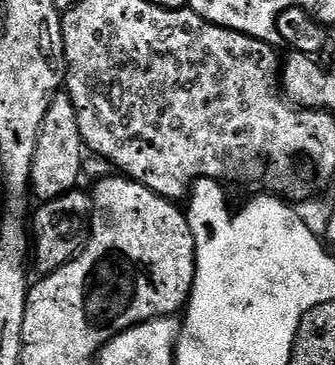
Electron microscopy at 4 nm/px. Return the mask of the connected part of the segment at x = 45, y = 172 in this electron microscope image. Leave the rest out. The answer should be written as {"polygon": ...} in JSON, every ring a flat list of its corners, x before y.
{"polygon":[[65,91,55,94,45,111,45,119,39,128,37,151,33,155,33,171,30,188,39,196,40,202,52,201,61,195,72,192,81,180,85,146,77,123,77,113,73,101]]}

